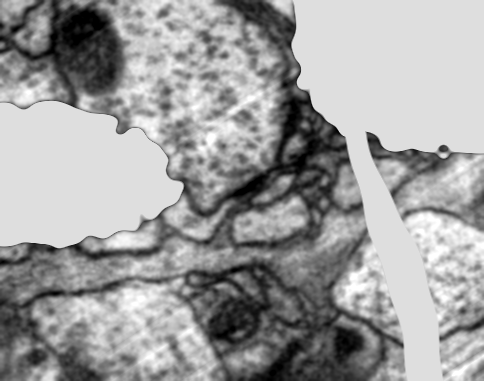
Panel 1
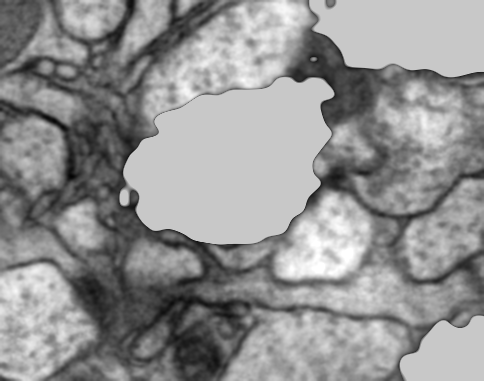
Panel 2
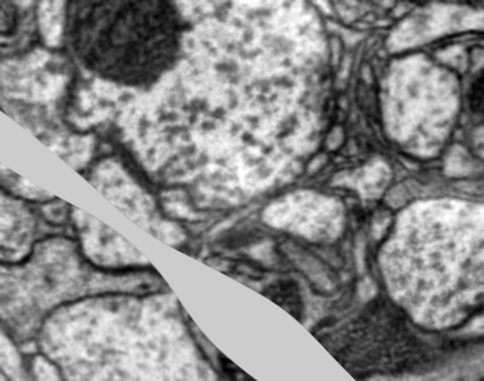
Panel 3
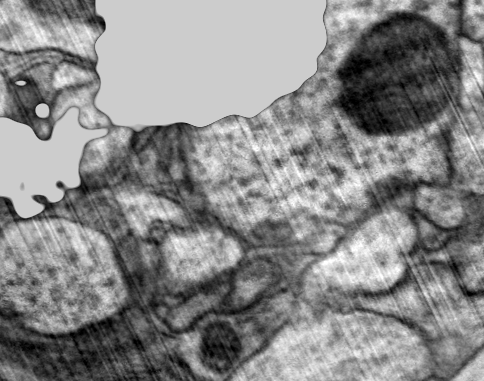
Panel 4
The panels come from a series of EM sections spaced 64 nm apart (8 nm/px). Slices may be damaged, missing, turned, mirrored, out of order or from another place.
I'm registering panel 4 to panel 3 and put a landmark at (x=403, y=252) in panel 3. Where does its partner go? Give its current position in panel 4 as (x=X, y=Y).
(x=102, y=280)

